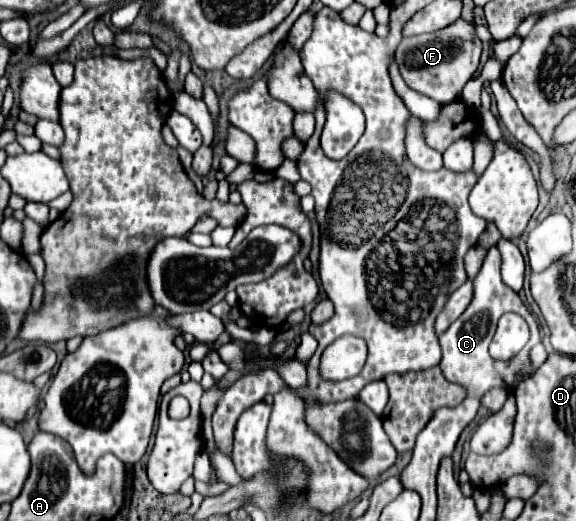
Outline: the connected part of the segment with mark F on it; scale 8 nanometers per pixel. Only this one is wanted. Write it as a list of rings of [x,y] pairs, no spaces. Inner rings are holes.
[[[458,19],[456,23],[438,33],[402,39],[396,49],[396,61],[410,89],[438,101],[440,105],[448,105],[462,95],[464,85],[470,81],[470,77],[474,77],[480,65],[480,53],[482,43],[474,35],[474,25],[466,23],[464,19]]]

